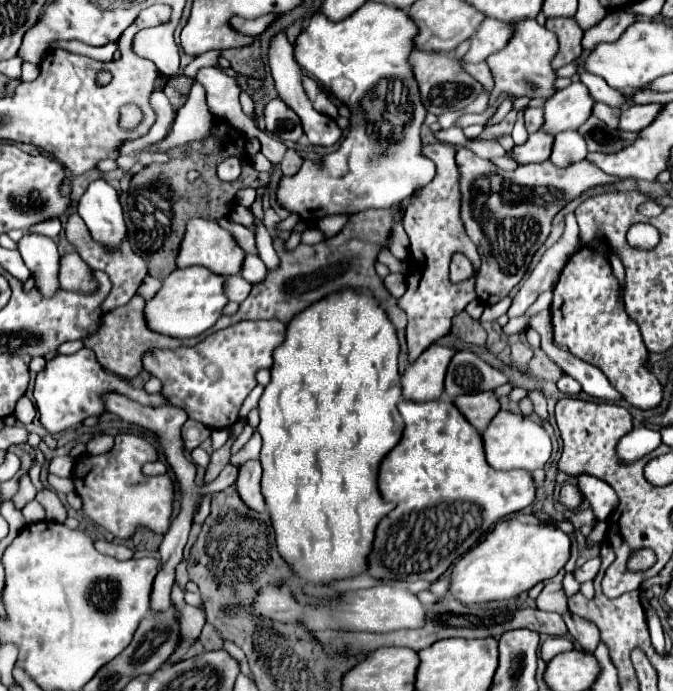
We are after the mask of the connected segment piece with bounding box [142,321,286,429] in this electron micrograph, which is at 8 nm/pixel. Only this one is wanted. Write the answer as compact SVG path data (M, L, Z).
M238 321L222 331L208 335L196 347L178 347L174 351L168 349L152 349L144 355L144 369L158 377L164 385L162 393L168 397L170 405L182 407L190 419L204 423L210 429L224 429L238 421L238 411L248 397L248 393L256 387L254 373L262 367L272 367L272 351L284 341L286 325L282 321Z

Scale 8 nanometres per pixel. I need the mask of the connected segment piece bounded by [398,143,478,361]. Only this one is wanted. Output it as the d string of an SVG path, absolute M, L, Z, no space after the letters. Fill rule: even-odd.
M432 143L422 147L422 155L436 163L434 179L422 187L418 199L406 209L404 213L404 229L410 237L410 273L408 273L408 289L398 299L398 305L408 315L406 327L406 341L410 349L410 361L414 361L432 341L440 339L450 331L450 319L466 309L470 301L476 299L474 281L464 283L450 283L448 279L448 265L450 257L458 251L466 253L474 265L478 265L476 245L468 239L462 221L460 221L460 191L458 191L458 167L454 161L454 147L444 143ZM412 269L420 269L420 283L412 283Z

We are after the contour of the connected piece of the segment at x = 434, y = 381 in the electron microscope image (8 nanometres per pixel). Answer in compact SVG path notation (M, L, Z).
M428 347L402 375L402 397L406 401L436 401L444 391L444 373L454 355L452 349Z

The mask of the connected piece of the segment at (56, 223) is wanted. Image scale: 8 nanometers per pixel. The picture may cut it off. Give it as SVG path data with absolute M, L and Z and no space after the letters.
M52 218L32 226L29 229L29 232L54 238L60 233L61 228L62 226L60 220L58 218Z

